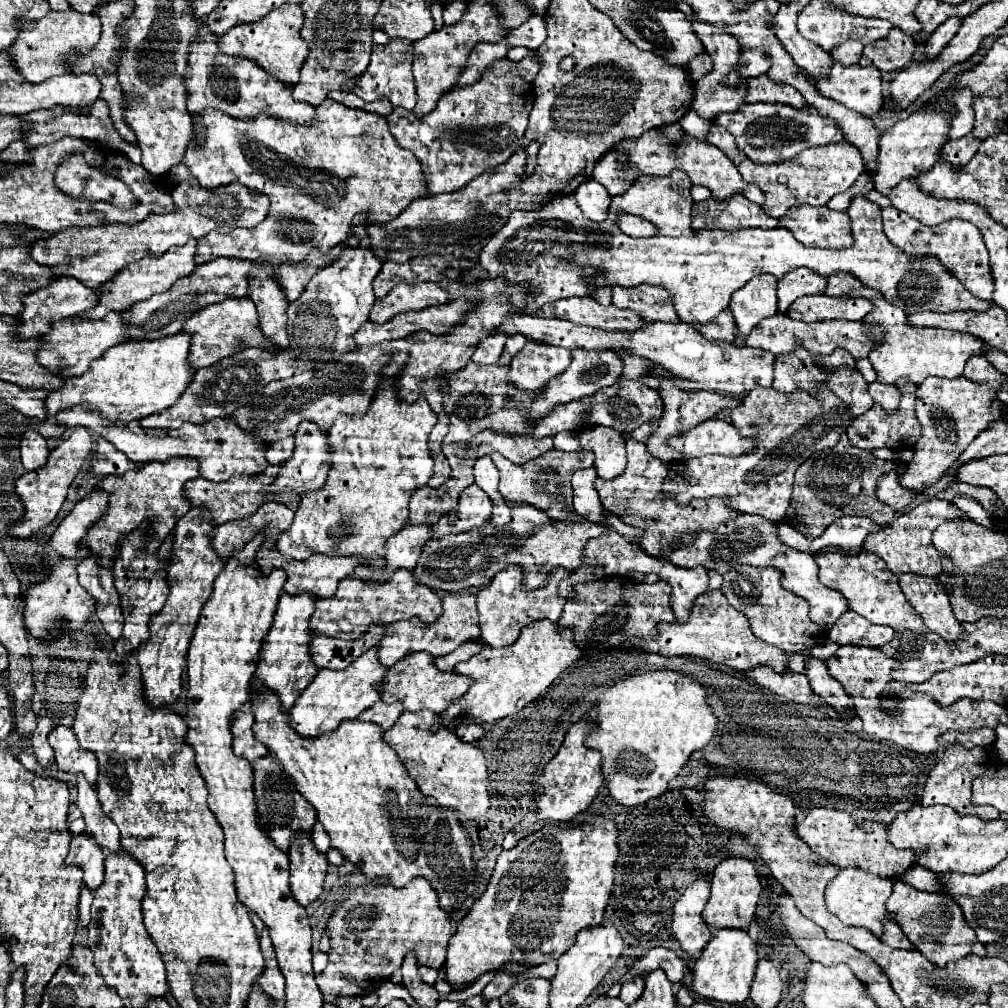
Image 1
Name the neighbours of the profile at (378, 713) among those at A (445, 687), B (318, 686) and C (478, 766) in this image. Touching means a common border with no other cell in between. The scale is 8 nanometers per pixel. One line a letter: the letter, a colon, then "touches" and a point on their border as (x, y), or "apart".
A: touches (392, 703)
B: touches (367, 708)
C: touches (394, 723)

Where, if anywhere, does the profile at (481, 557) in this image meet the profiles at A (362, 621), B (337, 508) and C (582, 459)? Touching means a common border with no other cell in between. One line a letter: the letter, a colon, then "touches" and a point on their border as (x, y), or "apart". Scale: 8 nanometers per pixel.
A: touches (421, 583)
B: apart
C: touches (534, 507)

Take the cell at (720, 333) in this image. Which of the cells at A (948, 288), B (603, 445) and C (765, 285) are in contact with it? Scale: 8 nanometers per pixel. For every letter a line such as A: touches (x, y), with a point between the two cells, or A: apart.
A: touches (712, 319)
B: apart
C: touches (735, 323)

